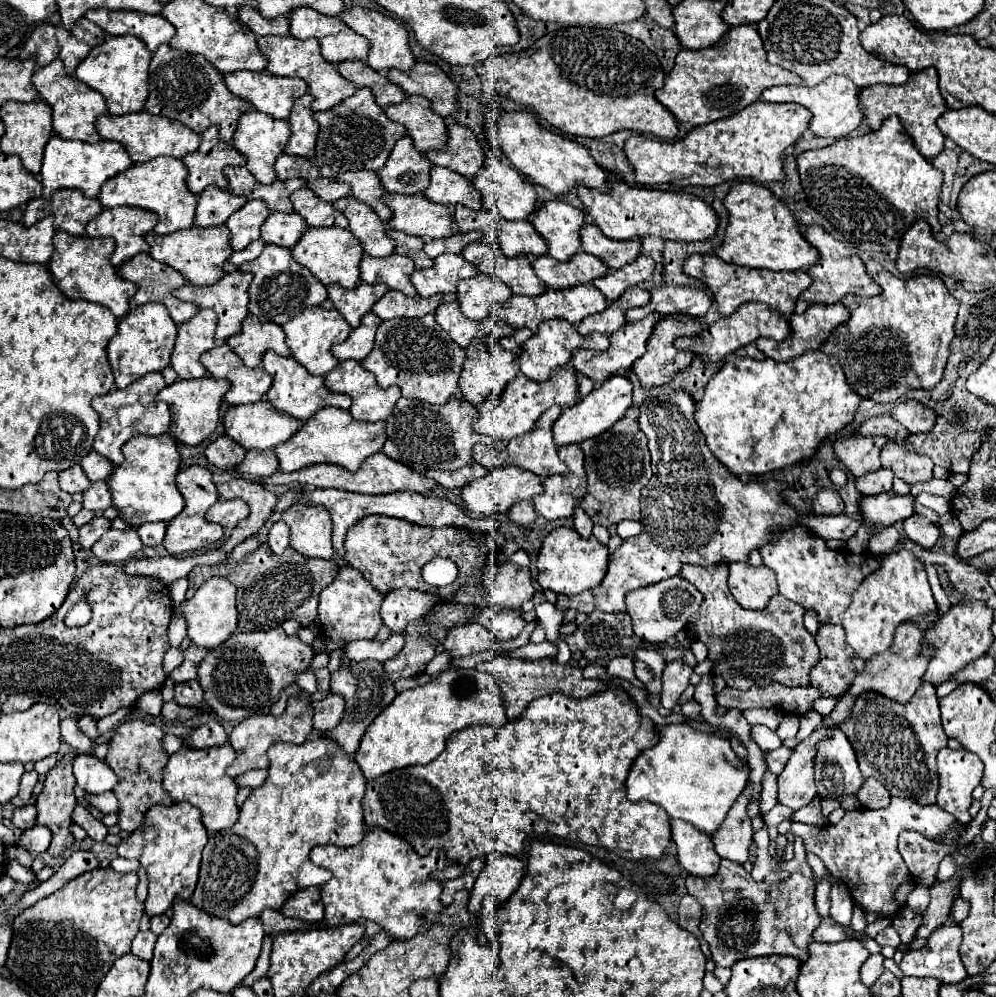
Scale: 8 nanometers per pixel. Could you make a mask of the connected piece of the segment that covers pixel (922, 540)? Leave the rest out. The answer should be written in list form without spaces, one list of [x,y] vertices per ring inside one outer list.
[[[912,515],[912,517],[904,519],[902,529],[910,541],[918,543],[924,549],[932,549],[940,537],[940,529],[932,521],[928,521],[926,517],[920,517],[920,515]]]

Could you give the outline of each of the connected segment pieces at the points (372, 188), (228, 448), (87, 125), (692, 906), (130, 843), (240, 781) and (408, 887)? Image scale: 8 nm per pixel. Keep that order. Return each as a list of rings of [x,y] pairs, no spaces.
[[[350,171],[350,173],[338,173],[336,181],[348,183],[352,187],[352,195],[358,197],[362,203],[366,203],[384,223],[388,217],[392,217],[388,205],[382,203],[384,187],[376,175],[376,171]]]
[[[222,435],[216,441],[208,443],[204,455],[206,455],[210,465],[214,465],[214,467],[218,467],[222,471],[230,471],[236,465],[240,465],[240,461],[246,455],[246,449],[242,445],[238,445],[236,441],[232,441],[230,437]]]
[[[54,59],[46,67],[38,67],[32,75],[32,83],[38,89],[40,97],[52,107],[52,125],[54,125],[56,135],[60,135],[62,139],[78,139],[78,141],[86,141],[86,143],[100,141],[100,135],[94,127],[94,121],[100,115],[108,113],[108,109],[106,109],[104,97],[98,91],[80,83],[76,77],[66,75],[64,63],[60,59]]]
[[[684,895],[682,901],[680,901],[678,915],[680,915],[680,917],[678,917],[678,925],[680,925],[682,929],[686,929],[686,931],[690,931],[692,935],[698,937],[704,955],[710,959],[708,943],[702,939],[702,933],[700,933],[700,929],[698,929],[698,925],[700,925],[700,917],[702,917],[702,907],[700,907],[700,903],[696,901],[696,897],[692,897],[692,895]]]
[[[184,801],[172,805],[156,805],[144,817],[144,825],[130,833],[130,837],[122,839],[118,845],[118,855],[126,859],[138,859],[148,873],[148,899],[144,907],[150,917],[166,913],[172,907],[174,897],[188,899],[194,893],[206,841],[208,835],[200,821],[200,811]]]
[[[258,769],[258,771],[248,771],[248,773],[240,775],[240,777],[236,777],[234,781],[236,781],[238,789],[242,789],[242,787],[256,789],[256,787],[260,787],[266,781],[266,777],[268,777],[268,771],[266,769]]]
[[[368,829],[364,839],[358,845],[352,847],[332,847],[332,845],[318,845],[310,851],[310,859],[332,873],[332,879],[322,885],[320,899],[324,901],[324,921],[311,929],[324,929],[326,927],[338,927],[340,923],[352,923],[358,917],[364,917],[368,921],[376,921],[380,927],[384,927],[392,937],[396,939],[410,939],[416,933],[422,931],[424,919],[418,917],[416,909],[426,909],[428,913],[440,913],[440,883],[426,883],[430,873],[440,867],[438,859],[430,861],[430,857],[420,857],[416,851],[408,845],[408,841],[388,833],[386,829]]]

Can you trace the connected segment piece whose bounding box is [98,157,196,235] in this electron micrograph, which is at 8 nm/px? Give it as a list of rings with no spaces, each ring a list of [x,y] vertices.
[[[156,157],[154,161],[134,163],[130,169],[108,179],[102,185],[98,201],[104,207],[132,205],[132,207],[142,207],[142,209],[154,211],[158,215],[158,225],[154,227],[154,231],[160,235],[168,235],[178,229],[188,229],[194,225],[196,195],[188,193],[186,167],[180,159],[174,159],[174,157]]]

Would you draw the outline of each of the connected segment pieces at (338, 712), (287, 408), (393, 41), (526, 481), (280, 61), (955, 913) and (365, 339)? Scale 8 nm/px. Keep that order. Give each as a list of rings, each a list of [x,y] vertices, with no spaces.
[[[330,693],[322,701],[314,701],[312,709],[314,709],[312,717],[314,731],[332,731],[344,715],[344,697]]]
[[[274,351],[264,353],[262,357],[262,367],[272,375],[272,387],[268,389],[266,397],[268,401],[278,409],[284,411],[292,417],[296,417],[298,421],[308,421],[318,409],[322,407],[340,407],[340,409],[350,409],[352,401],[348,395],[340,395],[340,393],[332,393],[326,389],[324,385],[324,377],[316,377],[312,373],[308,373],[294,357],[282,357],[276,355]]]
[[[350,7],[344,9],[340,13],[340,19],[350,25],[350,29],[354,29],[356,33],[364,35],[370,41],[370,51],[368,51],[368,59],[366,63],[376,69],[376,71],[386,71],[390,67],[400,69],[400,71],[408,71],[412,69],[414,63],[414,55],[410,51],[408,45],[408,31],[404,29],[404,25],[398,19],[386,17],[382,11],[374,11],[374,9],[364,9],[364,7]]]
[[[498,467],[498,469],[490,469],[484,477],[464,485],[462,503],[464,509],[476,515],[498,515],[498,513],[506,513],[514,503],[532,499],[538,493],[542,493],[542,479],[538,475],[524,471],[520,467]]]
[[[264,35],[264,37],[258,39],[258,47],[268,59],[266,71],[270,71],[272,75],[300,77],[308,83],[308,89],[314,95],[314,101],[312,101],[312,107],[310,107],[312,111],[326,111],[326,109],[330,109],[338,101],[344,101],[346,97],[350,97],[356,91],[356,87],[350,81],[340,77],[338,69],[332,63],[324,61],[324,57],[320,55],[320,45],[318,45],[316,39],[300,41],[300,39],[294,39],[294,37],[288,37],[288,35],[286,37]]]
[[[958,897],[956,901],[954,901],[954,909],[952,909],[952,921],[956,921],[956,925],[960,925],[966,917],[968,917],[968,911],[970,911],[970,905],[962,899],[962,897]]]
[[[370,311],[362,317],[360,325],[350,333],[350,337],[340,343],[340,345],[334,345],[332,347],[332,355],[340,361],[344,359],[356,359],[356,361],[362,361],[374,347],[374,333],[380,325],[380,319]]]

